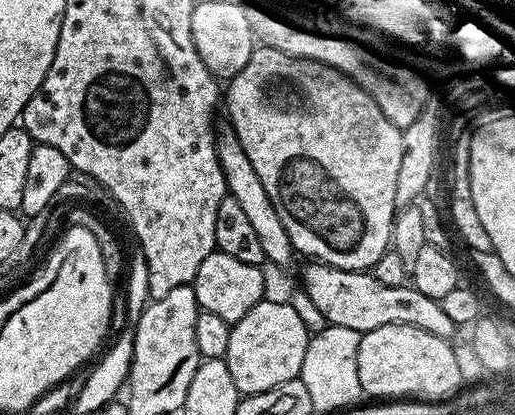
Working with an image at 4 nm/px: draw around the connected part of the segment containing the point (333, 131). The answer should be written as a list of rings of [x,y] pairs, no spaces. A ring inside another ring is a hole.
[[[254,48],[251,59],[247,59],[247,67],[243,67],[239,75],[228,78],[227,85],[229,90],[226,93],[224,90],[223,93],[223,109],[229,112],[229,121],[233,124],[232,136],[251,163],[255,175],[259,177],[259,183],[263,185],[263,191],[267,193],[267,199],[271,201],[271,207],[279,217],[279,223],[289,236],[294,250],[300,256],[302,253],[303,256],[309,257],[305,259],[310,262],[329,265],[330,268],[344,273],[363,273],[372,270],[390,248],[393,219],[398,212],[395,203],[395,179],[399,176],[399,162],[403,159],[399,130],[390,121],[385,120],[368,96],[342,73],[314,61],[301,61],[297,57],[288,57],[274,49]]]

